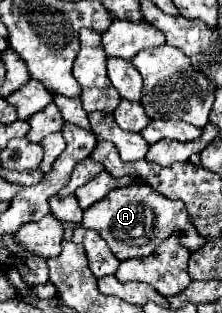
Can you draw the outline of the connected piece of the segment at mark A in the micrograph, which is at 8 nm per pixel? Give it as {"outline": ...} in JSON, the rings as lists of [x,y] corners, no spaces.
{"outline":[[[130,184],[124,188],[114,188],[104,200],[84,210],[82,226],[96,230],[108,242],[110,250],[118,260],[150,256],[166,238],[176,232],[180,234],[180,244],[190,252],[198,252],[206,244],[206,240],[198,238],[198,230],[194,228],[194,224],[190,224],[182,200],[168,200],[154,192],[148,184]]]}

